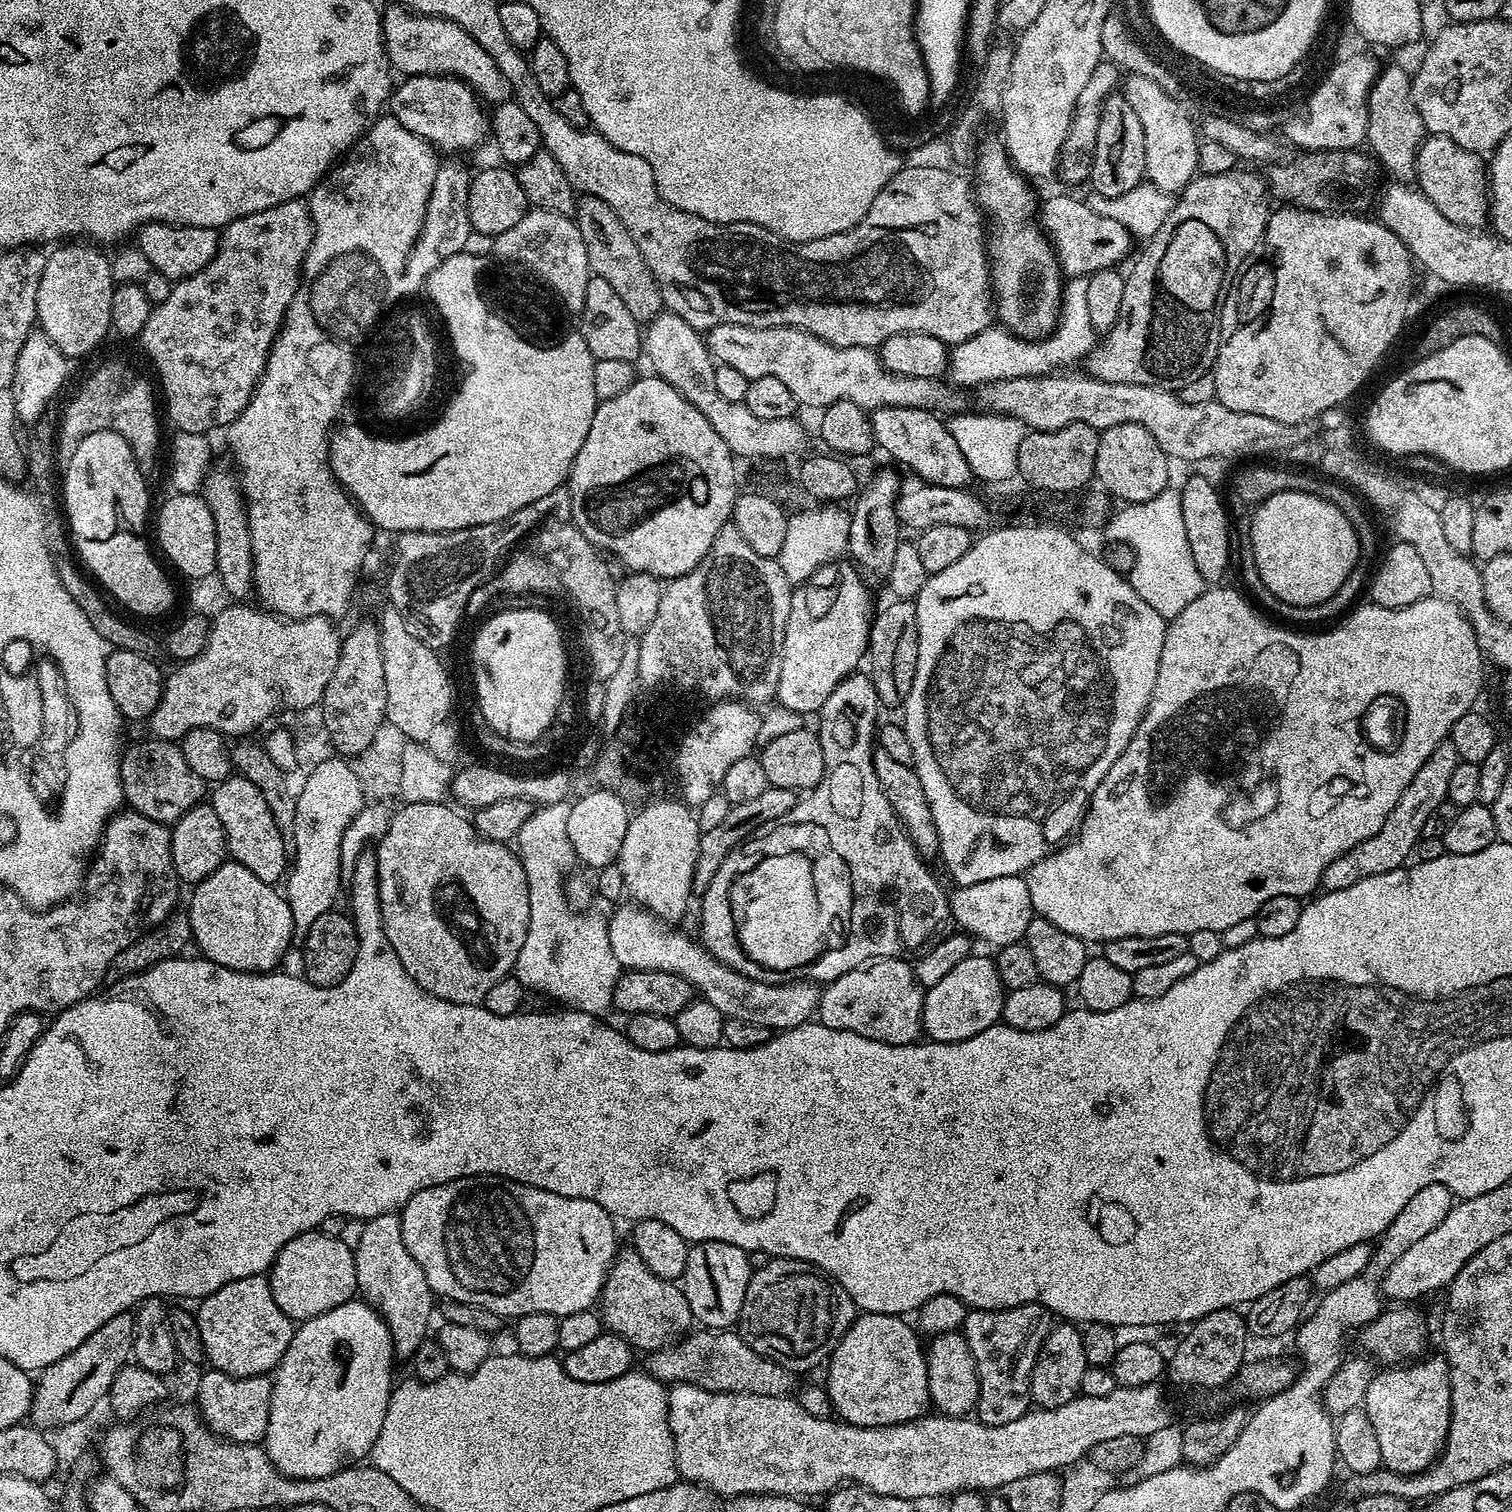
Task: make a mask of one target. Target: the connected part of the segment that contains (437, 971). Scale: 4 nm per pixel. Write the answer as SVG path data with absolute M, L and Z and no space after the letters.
M447 803L407 804L395 809L389 822L389 828L375 845L376 869L378 870L378 890L380 891L380 909L382 910L382 926L386 938L390 938L390 946L394 946L394 954L402 962L406 974L422 986L430 994L455 1004L483 1005L486 993L494 982L509 975L513 971L519 950L527 938L527 926L530 922L530 899L527 894L526 871L520 864L520 857L507 843L498 840L488 840L476 830L471 819L459 816Z

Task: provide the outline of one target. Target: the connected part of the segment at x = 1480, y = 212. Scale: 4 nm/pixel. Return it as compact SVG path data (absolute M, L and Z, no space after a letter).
M1425 135L1416 155L1415 183L1438 211L1463 228L1480 230L1490 220L1490 180L1481 153L1462 150L1458 142L1445 136Z

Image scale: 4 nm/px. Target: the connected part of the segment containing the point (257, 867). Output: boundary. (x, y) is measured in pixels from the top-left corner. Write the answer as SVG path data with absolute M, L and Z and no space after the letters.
M240 774L227 780L221 780L211 789L210 803L214 814L218 814L218 822L222 822L222 830L226 834L226 842L231 859L237 864L246 866L250 874L262 878L262 882L273 886L281 883L286 872L286 859L282 850L282 837L270 814L270 807L259 793L253 782L245 780Z

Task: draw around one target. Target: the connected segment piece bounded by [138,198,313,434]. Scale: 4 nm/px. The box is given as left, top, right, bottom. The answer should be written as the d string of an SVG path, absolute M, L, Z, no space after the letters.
M300 198L287 200L273 208L243 216L240 220L232 219L219 233L216 257L212 259L210 266L206 266L198 274L175 281L170 290L170 298L166 298L166 302L153 307L150 318L146 318L146 326L140 332L138 340L139 343L144 343L144 348L148 351L148 356L152 359L157 374L160 375L160 384L164 387L164 400L168 403L169 414L172 415L173 429L182 432L212 434L215 428L227 429L240 417L240 412L246 410L246 406L252 401L252 395L256 392L257 384L260 383L264 352L267 351L273 332L280 325L280 314L284 309L284 304L287 304L288 297L293 297L293 284L302 278L300 267L308 260L308 252L312 248L312 233L312 216L308 212L307 203Z

